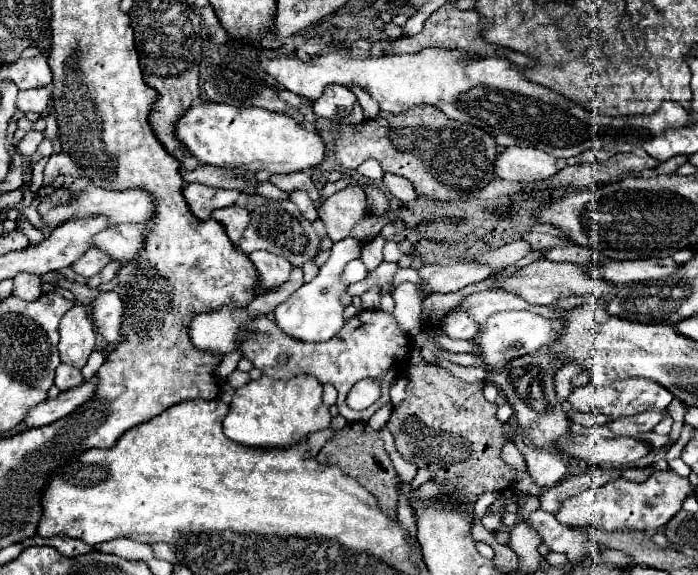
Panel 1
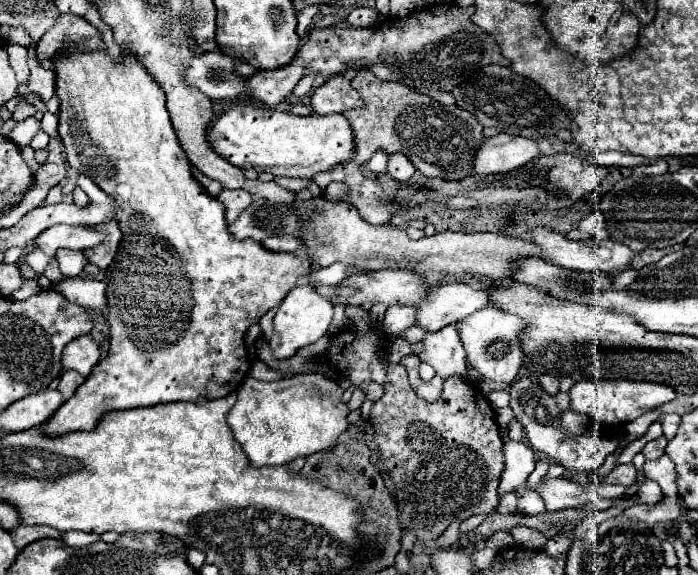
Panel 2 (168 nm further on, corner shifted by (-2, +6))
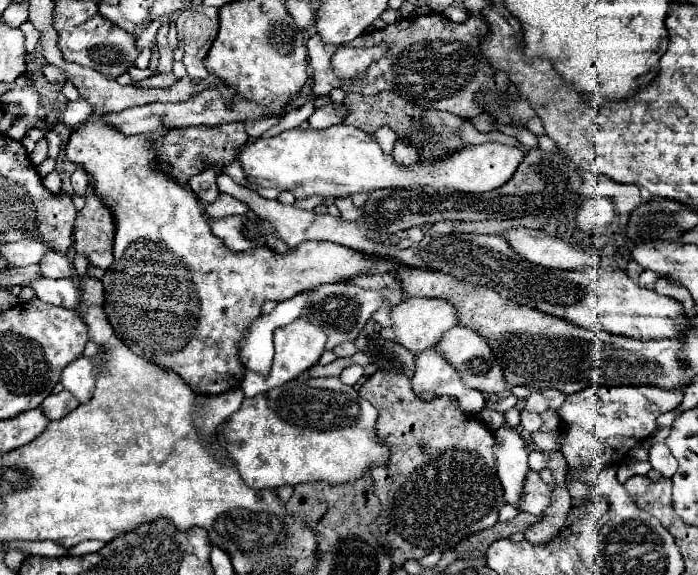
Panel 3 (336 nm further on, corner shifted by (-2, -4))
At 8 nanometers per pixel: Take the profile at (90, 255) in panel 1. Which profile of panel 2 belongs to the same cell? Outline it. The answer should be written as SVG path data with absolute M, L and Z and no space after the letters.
M61 250L55 254L57 262L59 262L59 268L61 272L67 276L67 278L75 278L83 272L83 268L87 266L87 256L81 252L81 250Z

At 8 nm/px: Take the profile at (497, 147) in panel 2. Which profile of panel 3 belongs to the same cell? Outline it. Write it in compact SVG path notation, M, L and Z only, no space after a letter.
M337 124L325 130L287 130L275 138L269 140L255 140L249 142L237 156L243 164L245 176L249 178L249 182L257 184L257 186L267 186L267 188L277 188L277 190L289 190L295 194L297 200L309 198L309 196L321 196L325 200L337 200L337 198L345 198L351 194L361 194L361 192L371 192L371 190L379 190L379 188L433 188L433 190L455 190L455 192L467 192L467 194L483 194L483 192L491 192L499 186L503 186L505 182L509 182L509 178L513 176L517 164L523 160L523 150L515 148L515 146L505 146L505 144L497 144L497 142L487 142L487 144L467 144L461 150L439 158L439 160L417 160L411 166L403 166L397 164L393 160L393 156L383 154L381 146L377 144L375 136L365 134L363 130L355 128L355 126L347 126L347 124Z

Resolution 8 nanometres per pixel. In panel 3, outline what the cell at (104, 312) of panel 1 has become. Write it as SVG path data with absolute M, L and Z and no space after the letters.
M35 278L27 286L33 288L35 296L47 304L63 306L63 308L75 308L81 298L81 290L75 288L75 282L65 278L65 280L49 280L49 278Z

